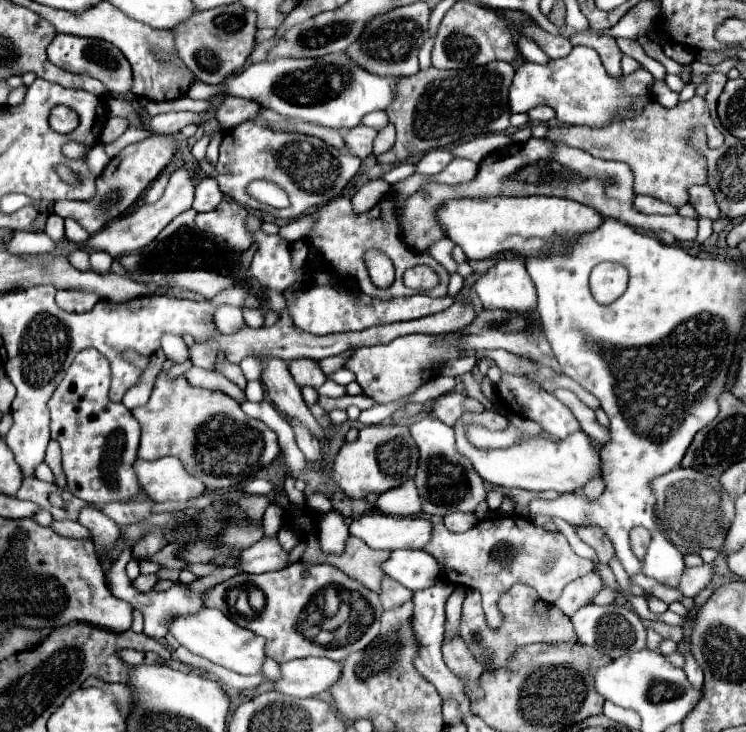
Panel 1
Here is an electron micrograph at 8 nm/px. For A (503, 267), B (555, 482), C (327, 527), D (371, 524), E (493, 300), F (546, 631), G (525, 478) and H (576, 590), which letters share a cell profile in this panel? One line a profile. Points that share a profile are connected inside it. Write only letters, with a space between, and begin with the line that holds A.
A E
B G
C
D
F
H

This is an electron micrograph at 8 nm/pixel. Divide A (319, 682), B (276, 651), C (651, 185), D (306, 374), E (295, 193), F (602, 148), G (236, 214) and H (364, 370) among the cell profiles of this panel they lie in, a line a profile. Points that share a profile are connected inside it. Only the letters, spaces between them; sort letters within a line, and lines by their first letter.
A
B
C F
D
E
G
H

